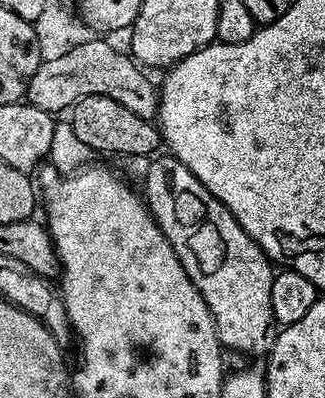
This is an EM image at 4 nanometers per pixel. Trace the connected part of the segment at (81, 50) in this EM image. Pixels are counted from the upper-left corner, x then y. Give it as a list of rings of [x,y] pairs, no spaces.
[[[99,39],[103,41],[87,41],[84,40],[82,43],[76,43],[71,49],[64,52],[63,55],[57,57],[57,59],[49,59],[48,61],[42,60],[37,67],[37,71],[33,71],[33,79],[29,79],[29,83],[27,84],[27,91],[25,94],[26,104],[32,105],[33,107],[37,107],[41,111],[45,111],[46,113],[50,113],[52,115],[59,115],[59,112],[64,109],[64,111],[70,110],[71,107],[78,103],[79,100],[84,99],[84,97],[89,95],[103,95],[109,96],[111,99],[115,99],[118,103],[121,103],[122,106],[129,108],[129,110],[133,111],[134,114],[139,115],[141,119],[145,119],[150,122],[154,122],[159,115],[159,89],[157,88],[156,82],[155,85],[150,81],[149,78],[146,77],[144,70],[140,68],[137,64],[134,57],[131,56],[130,52],[123,51],[123,53],[118,53],[117,50],[114,49],[113,46],[110,45],[110,40],[107,39]]]

